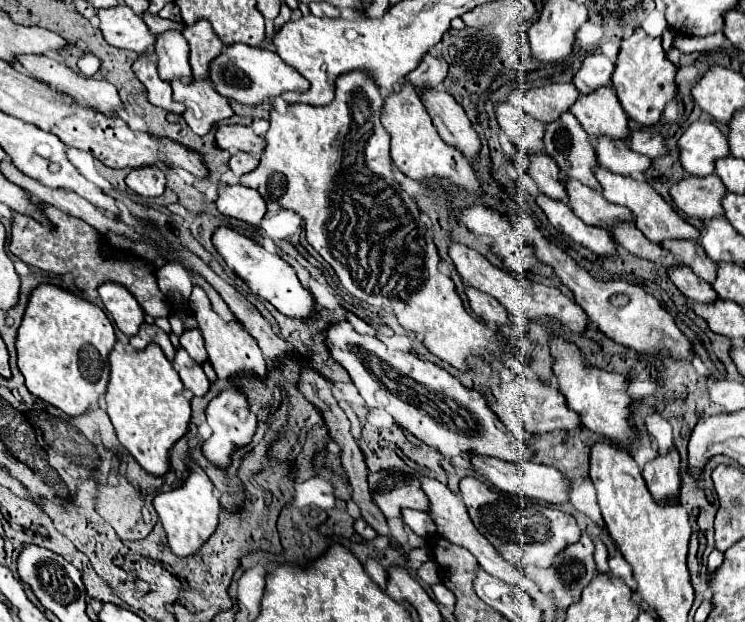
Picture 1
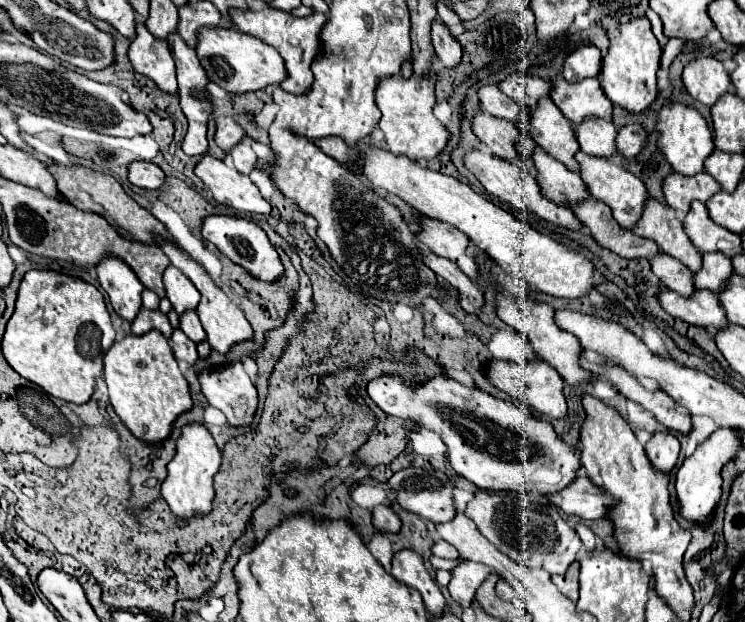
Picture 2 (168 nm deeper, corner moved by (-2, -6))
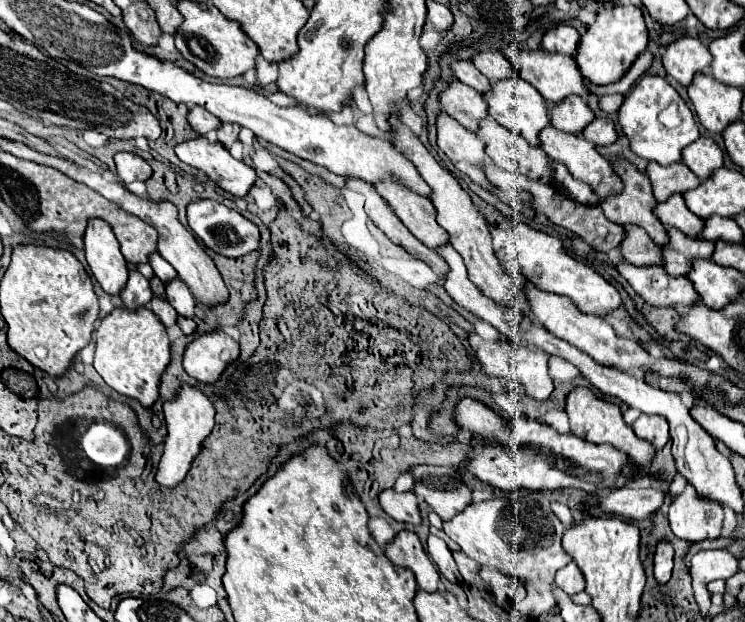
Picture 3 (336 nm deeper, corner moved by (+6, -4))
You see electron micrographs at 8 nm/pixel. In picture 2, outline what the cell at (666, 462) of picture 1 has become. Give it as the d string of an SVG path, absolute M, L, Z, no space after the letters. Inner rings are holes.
M661 432L655 434L647 446L645 446L647 458L653 464L653 468L661 474L669 474L673 470L673 466L677 464L679 458L679 440L675 436L671 436L669 432Z

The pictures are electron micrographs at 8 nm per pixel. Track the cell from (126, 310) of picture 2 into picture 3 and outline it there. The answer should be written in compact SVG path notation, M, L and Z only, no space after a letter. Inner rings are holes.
M91 218L83 234L87 262L107 294L117 294L127 282L127 262L119 250L113 228L103 218Z

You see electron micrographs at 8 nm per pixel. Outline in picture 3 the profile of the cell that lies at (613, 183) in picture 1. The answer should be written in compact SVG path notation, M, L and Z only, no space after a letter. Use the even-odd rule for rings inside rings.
M549 124L549 126L545 126L539 132L539 142L541 142L541 148L547 152L549 158L555 158L555 160L567 164L569 170L571 170L571 174L575 174L575 178L587 182L595 190L595 194L599 194L601 200L605 200L607 194L611 194L615 190L621 190L619 180L615 178L609 162L595 150L595 144L589 142L589 140L585 140L583 136L569 134L569 132L561 132L561 130L557 130L555 126Z

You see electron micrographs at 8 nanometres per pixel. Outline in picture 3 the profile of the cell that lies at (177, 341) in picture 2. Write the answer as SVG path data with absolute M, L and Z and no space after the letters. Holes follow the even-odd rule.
M153 294L153 300L151 300L149 306L151 306L151 310L161 318L161 322L163 322L167 328L177 322L177 314L175 314L175 310L171 308L171 304L169 304L165 298L159 298L159 296Z

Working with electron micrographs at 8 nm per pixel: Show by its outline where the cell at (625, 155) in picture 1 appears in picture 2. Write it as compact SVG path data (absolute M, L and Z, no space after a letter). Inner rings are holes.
M587 120L583 128L577 128L577 140L581 144L581 152L597 158L611 158L617 150L617 128L607 120Z

